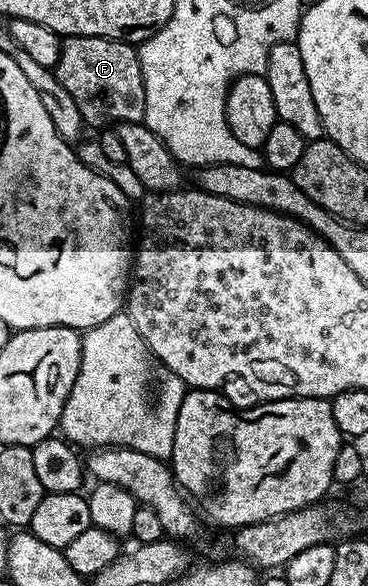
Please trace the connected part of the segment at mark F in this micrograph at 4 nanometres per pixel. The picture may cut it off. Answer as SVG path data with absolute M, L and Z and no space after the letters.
M72 34L63 37L60 60L54 66L53 72L60 80L60 84L64 84L64 89L72 95L72 100L76 100L76 105L80 108L82 121L87 127L98 126L97 128L106 128L111 124L117 124L119 122L140 122L146 117L146 97L144 96L144 76L142 75L142 65L138 59L137 49L135 49L133 45L130 47L128 43L129 41L126 40L101 38L100 36L76 36L75 34Z

